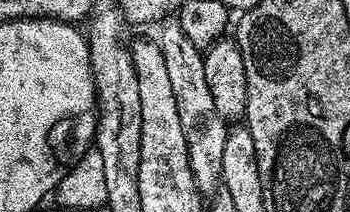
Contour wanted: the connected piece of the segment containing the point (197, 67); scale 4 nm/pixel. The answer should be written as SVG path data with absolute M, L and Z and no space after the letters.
M166 20L161 26L162 31L156 35L156 41L163 53L164 65L168 68L172 96L176 98L176 112L180 114L180 128L184 130L184 144L188 148L188 164L192 168L199 194L210 196L219 189L222 181L224 140L228 133L228 124L220 116L220 112L216 112L216 104L212 104L212 92L208 92L208 84L204 81L203 51L192 44L188 36L184 36L184 28L180 28L178 21Z

